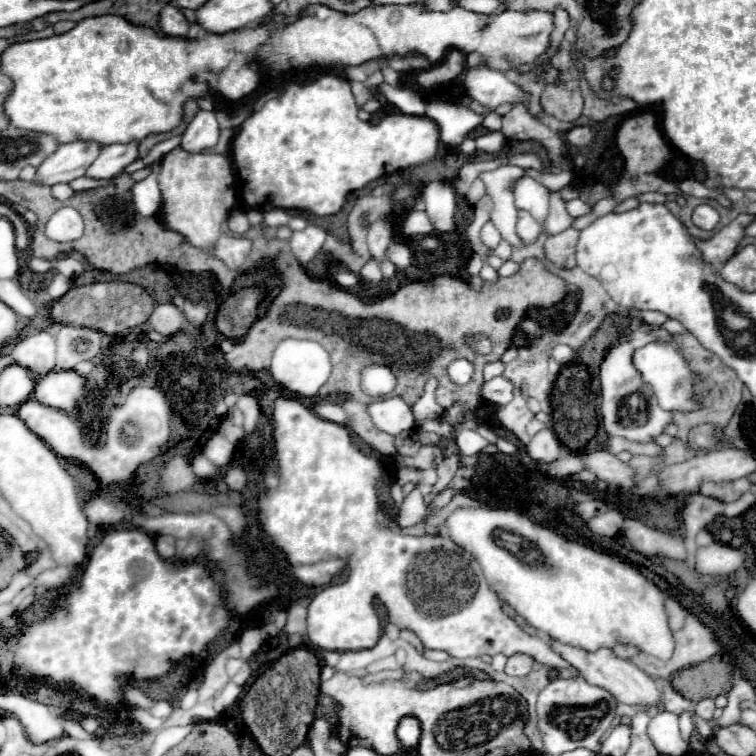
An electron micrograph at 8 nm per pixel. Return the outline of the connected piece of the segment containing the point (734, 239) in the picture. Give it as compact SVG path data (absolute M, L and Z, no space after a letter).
M741 214L731 224L727 224L723 230L717 230L713 238L709 238L709 242L697 242L695 238L695 246L697 250L701 250L703 262L709 264L711 268L723 266L737 252L737 246L743 238L743 230L751 220L755 218L749 214Z

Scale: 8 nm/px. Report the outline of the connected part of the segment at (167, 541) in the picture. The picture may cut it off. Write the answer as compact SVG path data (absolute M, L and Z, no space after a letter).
M157 536L155 546L157 546L157 552L163 560L175 558L175 538L173 536Z

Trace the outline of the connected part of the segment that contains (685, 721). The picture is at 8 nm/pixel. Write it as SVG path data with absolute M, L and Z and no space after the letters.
M681 714L679 716L679 726L681 726L681 736L685 742L691 740L691 734L693 734L693 720L689 714Z

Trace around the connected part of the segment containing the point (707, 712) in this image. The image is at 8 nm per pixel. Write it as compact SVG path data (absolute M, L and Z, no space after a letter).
M705 698L705 700L699 700L695 704L695 714L703 720L713 720L713 712L715 712L715 702L711 698Z

